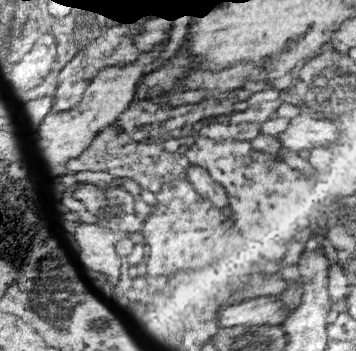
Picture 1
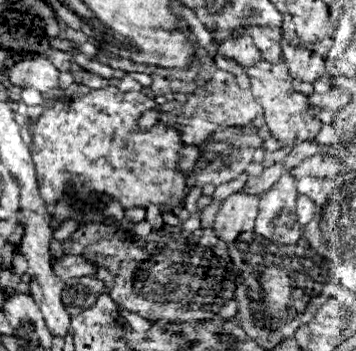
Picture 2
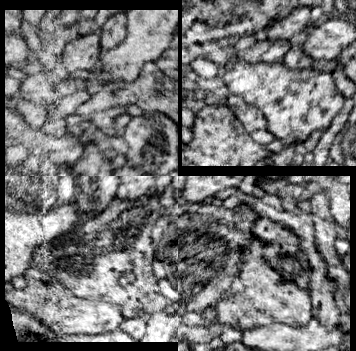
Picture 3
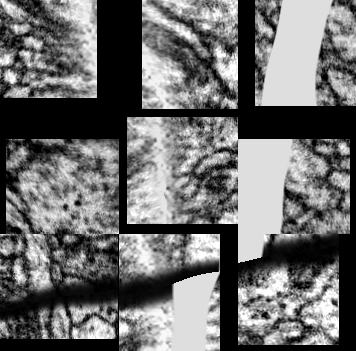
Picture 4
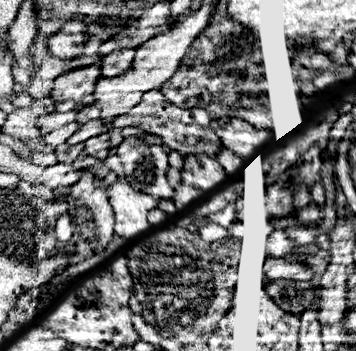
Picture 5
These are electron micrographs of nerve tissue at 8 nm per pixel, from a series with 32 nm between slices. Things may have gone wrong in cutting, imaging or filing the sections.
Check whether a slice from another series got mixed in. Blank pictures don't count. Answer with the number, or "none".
none

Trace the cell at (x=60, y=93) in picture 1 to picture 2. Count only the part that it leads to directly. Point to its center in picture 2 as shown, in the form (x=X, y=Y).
(x=268, y=40)

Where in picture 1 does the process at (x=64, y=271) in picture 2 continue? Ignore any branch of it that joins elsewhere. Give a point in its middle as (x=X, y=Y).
(x=257, y=311)

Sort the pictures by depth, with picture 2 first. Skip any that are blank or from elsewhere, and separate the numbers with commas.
2, 4, 1, 5, 3

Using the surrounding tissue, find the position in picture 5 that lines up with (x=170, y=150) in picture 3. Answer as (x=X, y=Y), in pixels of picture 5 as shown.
(x=156, y=169)

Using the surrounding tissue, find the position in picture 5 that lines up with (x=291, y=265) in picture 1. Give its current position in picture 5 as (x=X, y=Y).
(x=325, y=233)

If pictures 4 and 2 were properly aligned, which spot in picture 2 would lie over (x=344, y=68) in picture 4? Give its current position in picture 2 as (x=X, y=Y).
(x=303, y=45)

